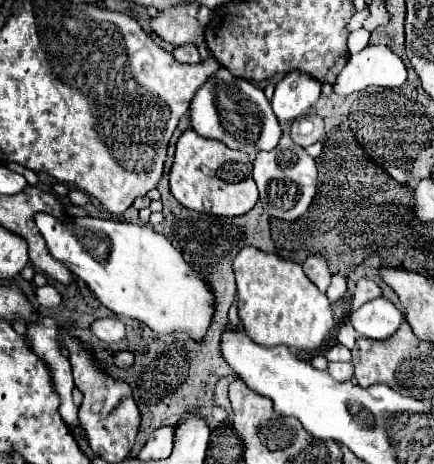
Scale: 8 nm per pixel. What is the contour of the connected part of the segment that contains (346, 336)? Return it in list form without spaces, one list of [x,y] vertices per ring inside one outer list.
[[[342,325],[342,327],[338,329],[338,343],[342,343],[344,347],[354,349],[354,341],[356,341],[356,339],[358,339],[358,333],[354,331],[352,325]]]

